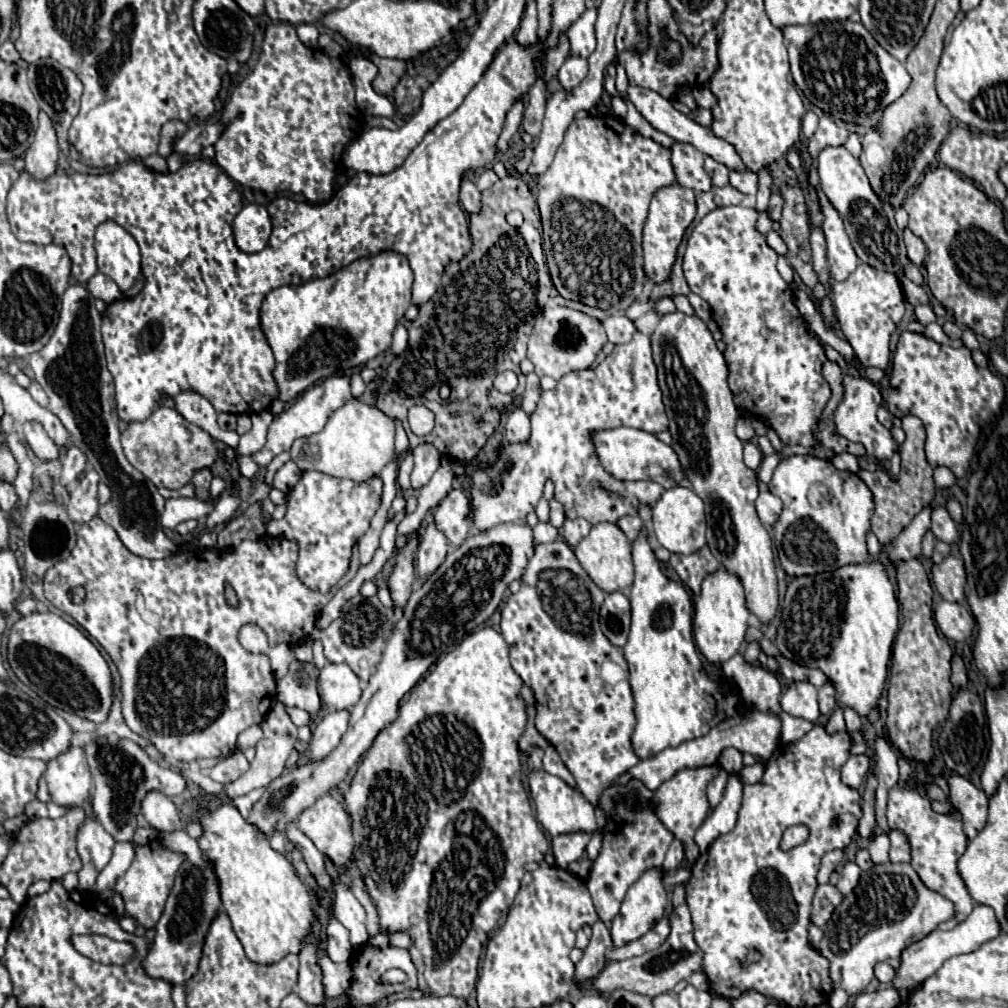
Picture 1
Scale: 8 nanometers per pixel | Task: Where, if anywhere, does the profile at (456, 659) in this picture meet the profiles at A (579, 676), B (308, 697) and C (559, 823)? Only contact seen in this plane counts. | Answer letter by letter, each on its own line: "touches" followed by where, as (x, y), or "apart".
A: touches (508, 656)
B: apart
C: touches (533, 808)

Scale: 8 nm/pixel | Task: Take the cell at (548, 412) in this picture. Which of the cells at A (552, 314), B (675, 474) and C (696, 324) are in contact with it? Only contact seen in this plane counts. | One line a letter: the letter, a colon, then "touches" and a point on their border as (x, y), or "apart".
A: touches (577, 370)
B: touches (607, 470)
C: touches (658, 383)

